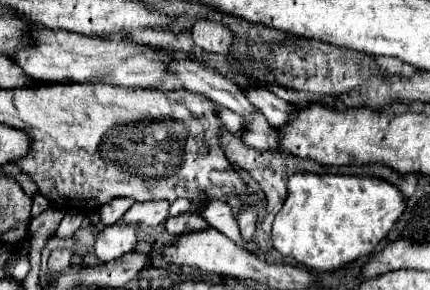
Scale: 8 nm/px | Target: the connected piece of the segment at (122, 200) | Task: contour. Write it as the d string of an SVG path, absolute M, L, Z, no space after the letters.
M118 197L118 199L110 201L110 203L106 203L106 205L100 209L100 211L102 211L100 223L102 223L102 225L118 223L118 221L122 219L122 215L124 215L134 203L136 203L136 201L130 199L130 197Z

